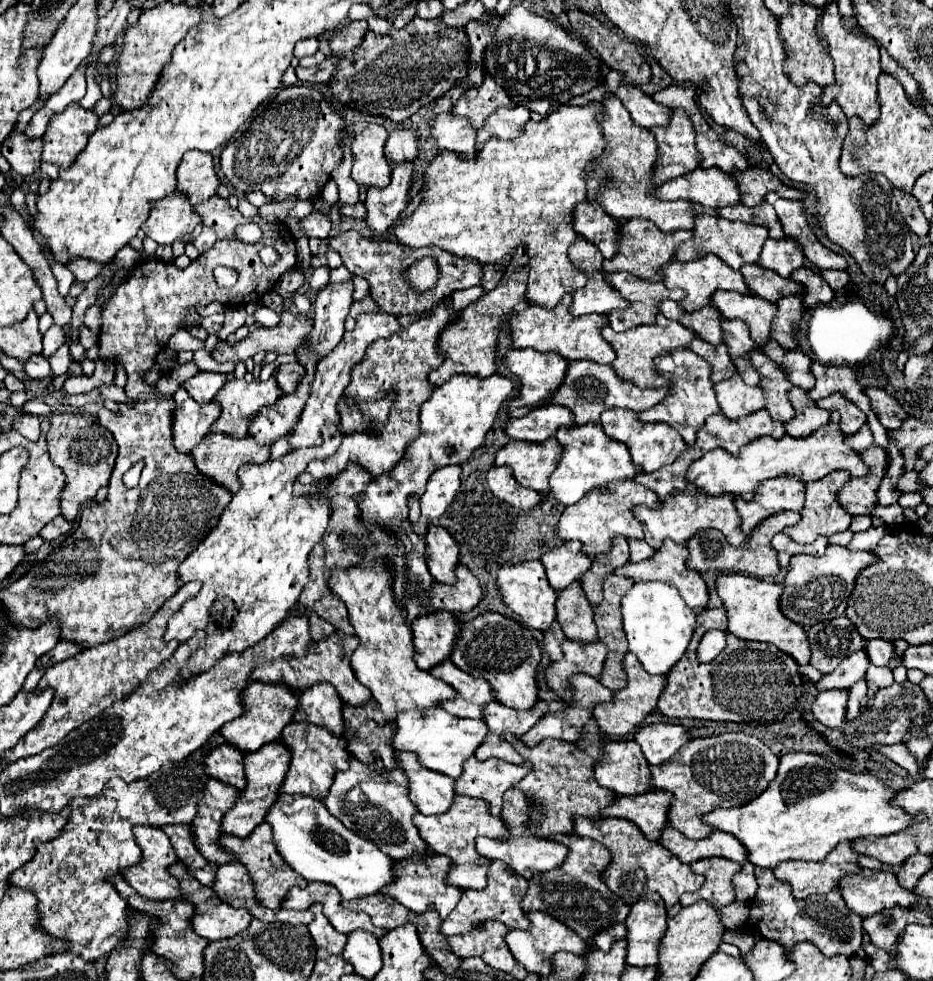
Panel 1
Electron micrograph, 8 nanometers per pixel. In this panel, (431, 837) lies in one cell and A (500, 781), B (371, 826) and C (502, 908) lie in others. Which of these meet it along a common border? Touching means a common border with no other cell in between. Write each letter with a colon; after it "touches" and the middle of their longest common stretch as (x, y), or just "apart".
A: touches (481, 799)
B: touches (419, 833)
C: touches (486, 881)

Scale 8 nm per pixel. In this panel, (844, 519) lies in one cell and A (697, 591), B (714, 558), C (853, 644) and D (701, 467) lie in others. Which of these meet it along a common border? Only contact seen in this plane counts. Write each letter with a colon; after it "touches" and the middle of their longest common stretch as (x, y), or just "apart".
A: apart
B: touches (794, 523)
C: apart
D: touches (830, 473)

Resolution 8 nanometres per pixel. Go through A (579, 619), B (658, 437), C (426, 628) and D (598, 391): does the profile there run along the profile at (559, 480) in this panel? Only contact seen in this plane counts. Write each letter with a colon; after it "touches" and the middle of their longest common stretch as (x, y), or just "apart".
A: apart
B: touches (621, 443)
C: apart
D: touches (586, 423)

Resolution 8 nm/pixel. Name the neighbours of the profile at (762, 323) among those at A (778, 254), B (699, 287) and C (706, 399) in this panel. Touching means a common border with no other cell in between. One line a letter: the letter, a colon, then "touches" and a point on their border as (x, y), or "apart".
A: apart
B: touches (726, 290)
C: apart

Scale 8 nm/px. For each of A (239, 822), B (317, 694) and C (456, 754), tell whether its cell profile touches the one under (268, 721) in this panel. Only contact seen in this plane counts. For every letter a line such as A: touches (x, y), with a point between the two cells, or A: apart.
A: touches (262, 745)
B: touches (297, 706)
C: apart

